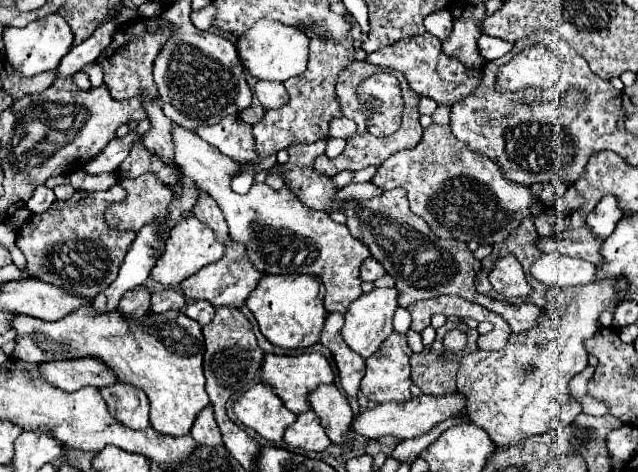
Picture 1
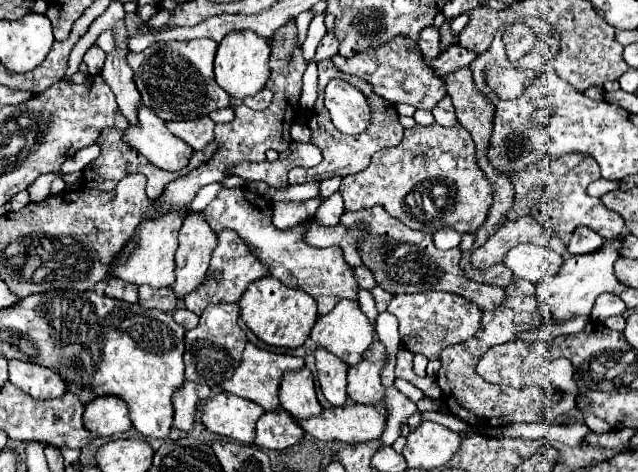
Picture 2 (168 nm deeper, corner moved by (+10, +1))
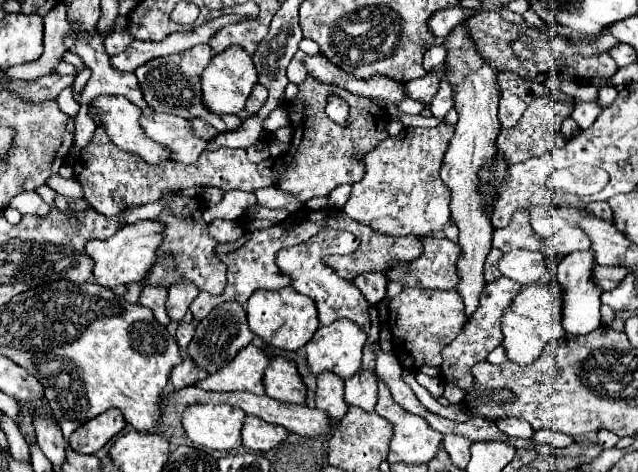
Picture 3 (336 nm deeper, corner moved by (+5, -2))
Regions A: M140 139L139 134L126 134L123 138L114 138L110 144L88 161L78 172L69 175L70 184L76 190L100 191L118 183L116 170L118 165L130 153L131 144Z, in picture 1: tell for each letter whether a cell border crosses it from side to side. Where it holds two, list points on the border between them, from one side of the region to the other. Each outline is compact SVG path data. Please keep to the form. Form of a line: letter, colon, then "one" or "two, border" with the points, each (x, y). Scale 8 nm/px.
A: two, border (80, 171), (92, 174), (104, 171), (115, 172)

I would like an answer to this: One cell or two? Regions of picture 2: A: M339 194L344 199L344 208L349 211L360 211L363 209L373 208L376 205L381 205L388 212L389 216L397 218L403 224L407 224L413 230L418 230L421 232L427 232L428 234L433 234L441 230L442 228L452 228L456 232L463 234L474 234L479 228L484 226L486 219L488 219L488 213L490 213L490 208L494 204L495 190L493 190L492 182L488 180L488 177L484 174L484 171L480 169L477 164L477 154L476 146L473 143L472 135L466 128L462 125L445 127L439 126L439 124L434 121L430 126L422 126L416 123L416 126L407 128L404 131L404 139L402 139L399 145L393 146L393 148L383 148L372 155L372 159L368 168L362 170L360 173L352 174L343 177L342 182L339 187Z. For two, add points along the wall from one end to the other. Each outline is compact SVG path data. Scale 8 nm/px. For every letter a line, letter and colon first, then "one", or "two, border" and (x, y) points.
A: one

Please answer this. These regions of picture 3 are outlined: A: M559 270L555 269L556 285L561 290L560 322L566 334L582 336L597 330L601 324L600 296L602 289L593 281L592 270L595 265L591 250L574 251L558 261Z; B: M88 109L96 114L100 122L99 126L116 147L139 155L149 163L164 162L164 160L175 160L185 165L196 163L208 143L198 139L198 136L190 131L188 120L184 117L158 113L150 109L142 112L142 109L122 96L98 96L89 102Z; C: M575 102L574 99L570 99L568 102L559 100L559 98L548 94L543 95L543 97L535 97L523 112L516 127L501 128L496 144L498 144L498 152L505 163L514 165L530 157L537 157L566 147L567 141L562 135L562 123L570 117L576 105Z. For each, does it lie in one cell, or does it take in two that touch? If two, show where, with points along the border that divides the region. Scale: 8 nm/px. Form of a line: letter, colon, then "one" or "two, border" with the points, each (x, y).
A: one
B: two, border (141, 111), (138, 118), (140, 128), (147, 136), (160, 144), (169, 153), (171, 159)
C: one

